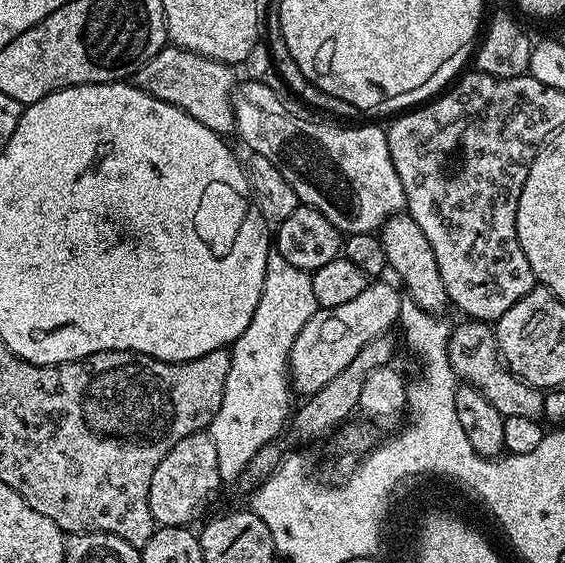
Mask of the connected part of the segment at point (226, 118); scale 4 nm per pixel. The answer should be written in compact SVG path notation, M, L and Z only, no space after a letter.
M168 44L133 75L133 82L150 95L201 120L201 124L205 124L205 128L209 128L214 134L228 136L227 134L236 133L235 109L231 103L231 95L237 85L237 77L235 78L231 70L234 69L226 62L218 62L209 56L201 56L197 52Z

